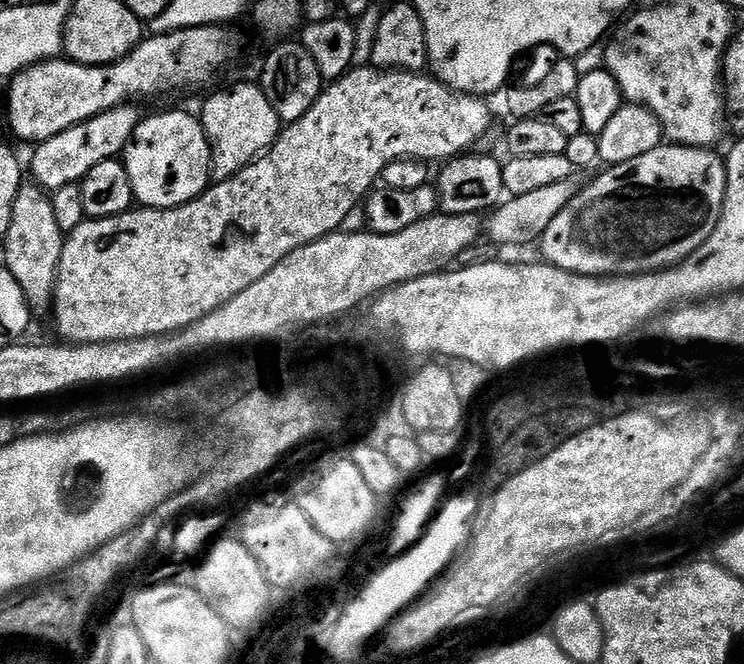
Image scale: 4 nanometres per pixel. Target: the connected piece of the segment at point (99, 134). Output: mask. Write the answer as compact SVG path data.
M136 106L111 108L92 120L82 122L56 137L37 143L34 148L36 153L32 156L31 179L45 190L55 190L83 180L87 172L98 166L98 162L119 157L127 149L141 121L142 114Z

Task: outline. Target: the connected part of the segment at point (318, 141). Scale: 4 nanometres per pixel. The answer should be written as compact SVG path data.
M361 66L353 67L347 74L340 77L338 80L333 80L321 92L319 99L316 100L314 106L308 111L301 120L287 125L281 131L280 135L276 137L275 144L264 153L263 156L257 156L252 163L248 164L242 171L235 172L234 175L221 179L220 184L213 183L208 191L204 192L196 200L192 200L189 204L184 204L180 208L146 208L143 206L133 207L131 210L111 216L110 218L102 218L101 220L85 219L83 224L79 224L73 232L67 233L64 241L64 253L61 254L60 266L56 274L56 290L54 299L54 319L56 318L56 328L60 331L59 339L67 342L72 346L79 346L81 344L113 344L116 340L140 340L144 336L167 336L173 332L179 332L181 328L189 328L194 322L198 322L206 314L210 314L216 308L221 308L228 300L232 300L242 290L246 290L254 282L258 282L258 278L262 278L274 266L278 266L278 262L282 262L282 258L286 258L294 250L298 250L302 246L306 246L310 242L320 240L323 236L331 236L333 232L341 227L340 224L352 211L356 208L356 203L363 201L377 187L378 181L383 177L386 166L395 160L422 160L425 162L433 162L432 160L440 160L439 162L447 162L461 154L467 153L484 135L488 132L488 127L492 124L492 112L487 108L485 101L478 96L469 96L467 92L458 92L454 88L443 84L441 80L433 78L431 75L420 76L424 74L417 74L412 70L381 70L375 66L367 66L368 68L360 68Z

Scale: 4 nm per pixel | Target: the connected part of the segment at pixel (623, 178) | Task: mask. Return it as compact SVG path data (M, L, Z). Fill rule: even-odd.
M661 142L657 148L630 162L611 165L593 184L585 183L564 207L540 239L541 256L559 271L597 278L647 275L673 267L701 248L716 228L728 192L728 170L711 148L687 148L685 144Z

